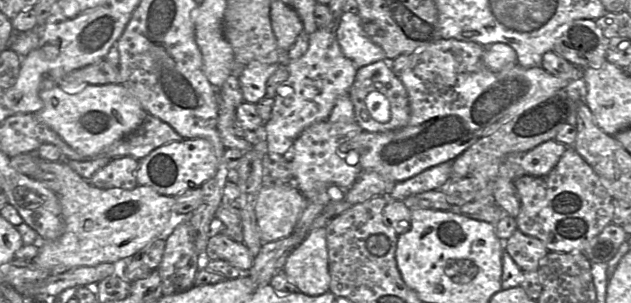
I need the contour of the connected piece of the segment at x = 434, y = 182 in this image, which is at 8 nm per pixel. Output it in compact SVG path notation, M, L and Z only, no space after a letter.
M452 162L441 163L416 176L396 183L389 198L403 201L411 195L441 189L451 180Z

